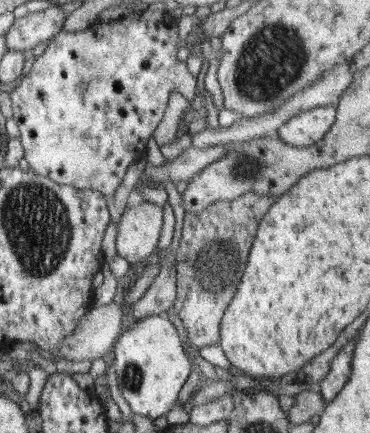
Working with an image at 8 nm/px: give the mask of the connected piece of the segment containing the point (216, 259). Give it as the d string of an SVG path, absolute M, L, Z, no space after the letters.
M249 192L233 200L215 201L200 213L185 214L176 254L177 295L171 310L182 319L191 348L219 345L220 321L237 291L247 253L271 204L270 198Z

